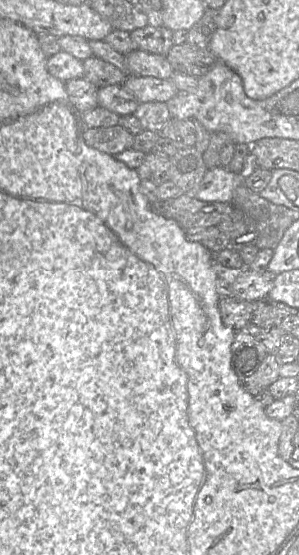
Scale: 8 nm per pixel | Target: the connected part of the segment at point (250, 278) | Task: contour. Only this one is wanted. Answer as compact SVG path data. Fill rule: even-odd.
M244 268L242 273L231 285L230 296L255 302L268 296L273 287L273 277L270 273L256 273Z

